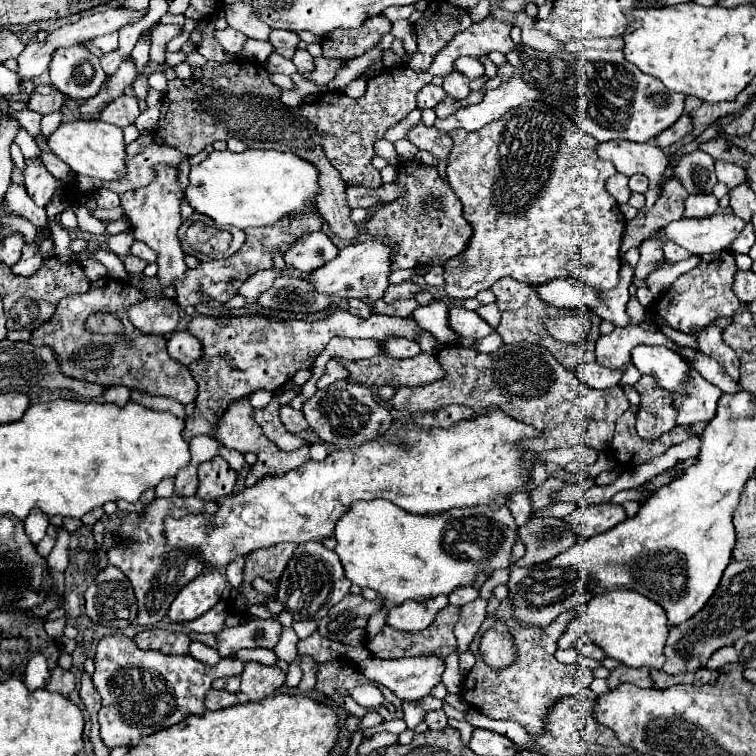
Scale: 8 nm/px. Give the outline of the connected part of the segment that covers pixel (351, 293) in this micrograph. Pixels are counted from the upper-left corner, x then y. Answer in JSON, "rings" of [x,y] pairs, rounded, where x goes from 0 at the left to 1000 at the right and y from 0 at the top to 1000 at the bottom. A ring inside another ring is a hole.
{"rings":[[[488,316],[483,321],[459,324],[456,329],[448,332],[443,343],[438,343],[419,358],[411,358],[401,369],[406,369],[406,374],[419,388],[433,388],[438,393],[456,393],[456,396],[472,393],[472,396],[480,396],[491,406],[491,401],[507,390],[504,382],[491,382],[491,380],[515,380],[512,374],[512,366],[517,361],[515,351],[517,351],[517,329],[507,319]]]}

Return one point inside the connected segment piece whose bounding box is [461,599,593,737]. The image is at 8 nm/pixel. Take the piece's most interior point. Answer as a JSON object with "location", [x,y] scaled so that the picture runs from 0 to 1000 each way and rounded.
{"location":[692,915]}

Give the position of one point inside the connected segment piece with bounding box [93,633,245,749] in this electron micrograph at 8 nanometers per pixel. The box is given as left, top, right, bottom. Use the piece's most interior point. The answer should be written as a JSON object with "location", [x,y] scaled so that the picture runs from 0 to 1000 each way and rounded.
{"location":[189,915]}

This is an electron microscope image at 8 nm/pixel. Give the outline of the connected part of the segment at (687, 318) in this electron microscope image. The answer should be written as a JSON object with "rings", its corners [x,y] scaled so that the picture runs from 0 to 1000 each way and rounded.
{"rings":[[[954,332],[948,337],[933,337],[927,340],[919,356],[898,364],[896,372],[882,382],[882,388],[874,390],[869,398],[864,398],[856,409],[864,417],[874,417],[888,433],[914,443],[919,435],[938,430],[946,419],[967,419],[975,411],[980,401],[967,382],[972,358],[975,348],[970,335]]]}

